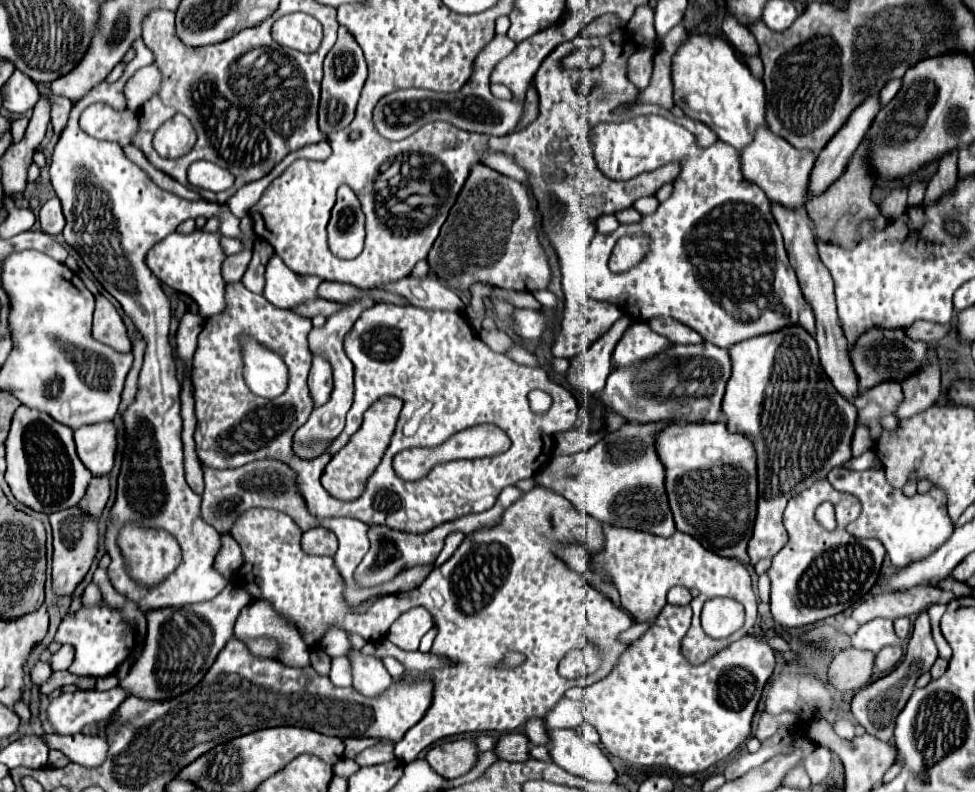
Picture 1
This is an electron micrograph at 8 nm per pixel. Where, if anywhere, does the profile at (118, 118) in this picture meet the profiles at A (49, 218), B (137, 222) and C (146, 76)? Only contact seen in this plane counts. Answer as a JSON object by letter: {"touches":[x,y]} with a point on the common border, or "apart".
{"A":"apart","B":{"touches":[96,137]},"C":{"touches":[132,110]}}

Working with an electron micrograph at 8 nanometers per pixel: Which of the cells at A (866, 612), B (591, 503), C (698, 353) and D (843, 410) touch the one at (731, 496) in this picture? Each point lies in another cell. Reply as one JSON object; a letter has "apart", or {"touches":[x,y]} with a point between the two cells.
{"A":"apart","B":{"touches":[664,477]},"C":{"touches":[696,422]},"D":{"touches":[756,482]}}

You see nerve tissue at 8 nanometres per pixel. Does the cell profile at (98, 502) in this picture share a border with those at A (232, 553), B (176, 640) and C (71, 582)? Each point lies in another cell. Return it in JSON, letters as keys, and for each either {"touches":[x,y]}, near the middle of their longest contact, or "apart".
{"A":"apart","B":"apart","C":{"touches":[85,513]}}

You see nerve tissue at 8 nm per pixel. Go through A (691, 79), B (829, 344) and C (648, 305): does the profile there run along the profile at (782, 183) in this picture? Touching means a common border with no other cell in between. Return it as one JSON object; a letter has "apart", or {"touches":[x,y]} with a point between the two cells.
{"A":{"touches":[753,138]},"B":{"touches":[785,206]},"C":{"touches":[750,179]}}

